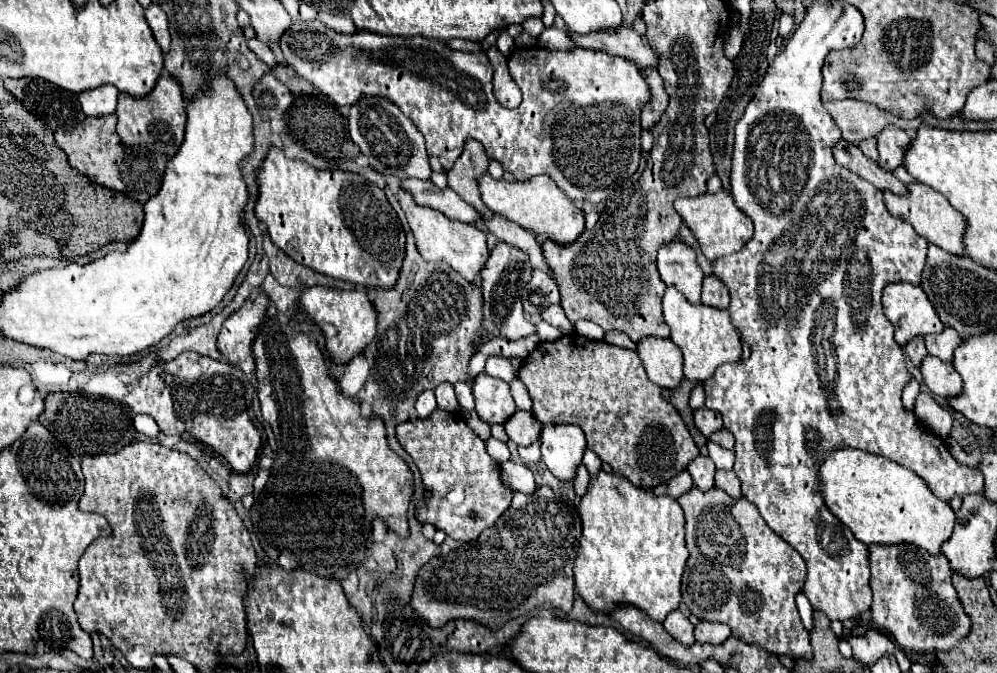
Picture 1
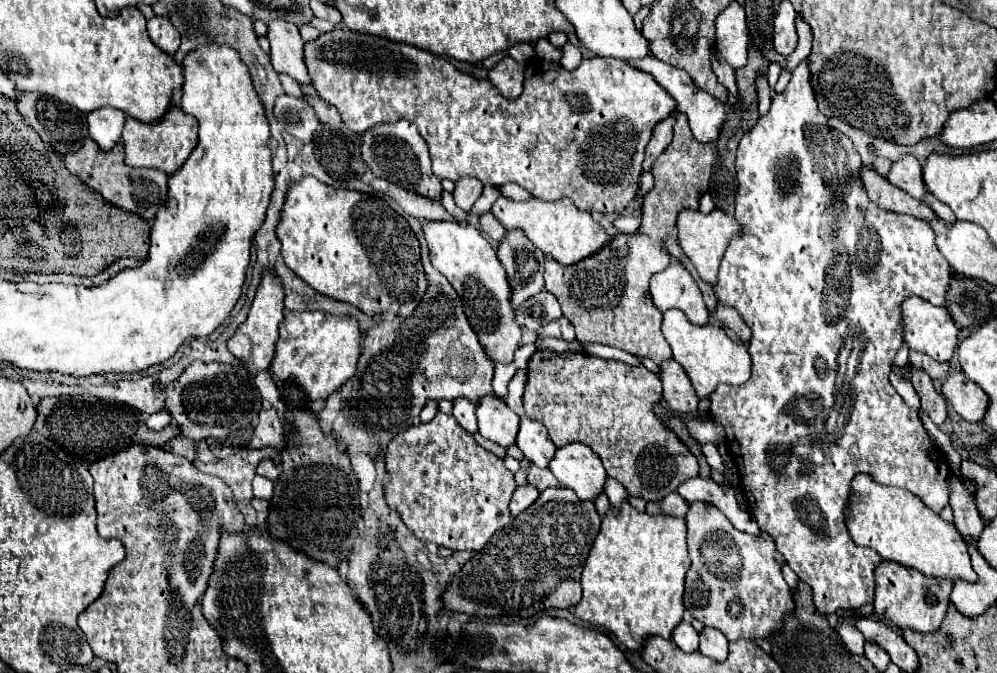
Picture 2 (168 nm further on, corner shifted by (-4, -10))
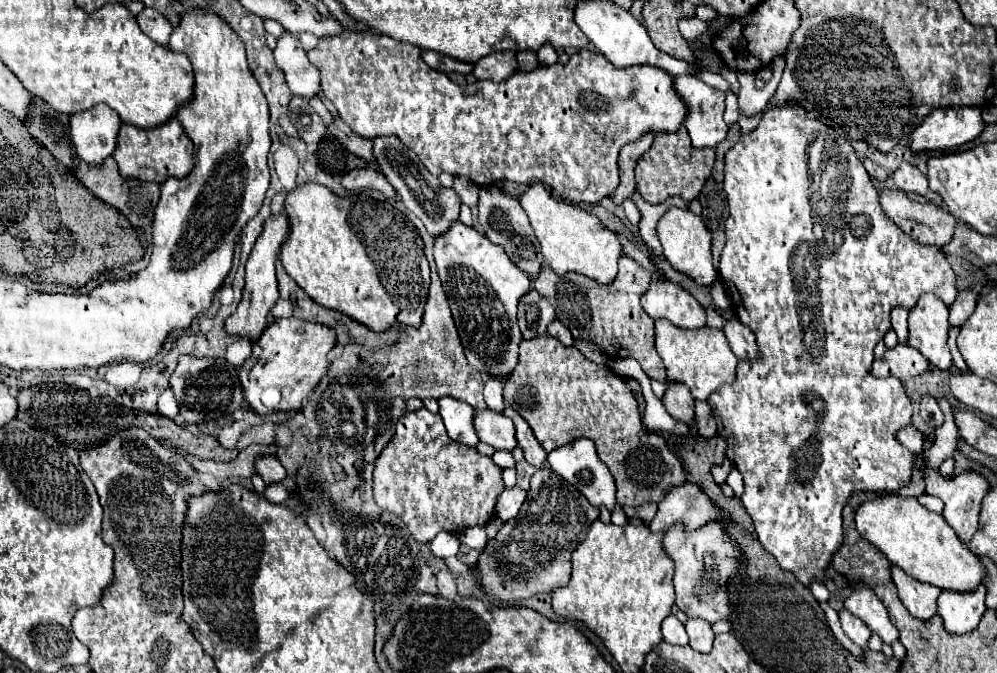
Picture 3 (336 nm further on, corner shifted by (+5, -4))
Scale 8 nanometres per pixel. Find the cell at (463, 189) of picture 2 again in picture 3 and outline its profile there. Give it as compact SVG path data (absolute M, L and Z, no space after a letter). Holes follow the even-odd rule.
M456 176L452 188L454 188L454 192L458 194L458 198L460 198L463 204L468 205L470 208L477 205L479 186L474 184L472 180L468 180L468 178L464 178L464 176L462 176L462 178Z

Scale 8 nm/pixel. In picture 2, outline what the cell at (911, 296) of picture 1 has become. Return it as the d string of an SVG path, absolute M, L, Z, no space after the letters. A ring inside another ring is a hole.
M911 296L903 304L903 324L905 324L903 340L909 344L911 350L923 352L937 362L949 362L951 360L955 346L957 346L957 326L953 324L953 318L949 318L945 308L933 306L927 300Z

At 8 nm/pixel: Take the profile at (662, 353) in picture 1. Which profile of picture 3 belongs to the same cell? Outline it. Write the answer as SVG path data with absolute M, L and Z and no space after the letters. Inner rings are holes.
M666 380L666 392L662 396L662 402L666 406L666 412L674 416L676 420L682 420L686 424L692 422L694 418L694 398L688 390L688 386L680 382Z

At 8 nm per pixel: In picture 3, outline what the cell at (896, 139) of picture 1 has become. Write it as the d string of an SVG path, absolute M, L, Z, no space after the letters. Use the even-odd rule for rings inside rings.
M902 162L902 164L890 174L890 178L892 178L892 182L894 182L900 190L920 194L920 196L932 200L932 202L938 204L938 206L942 204L942 202L940 202L940 196L928 188L928 180L926 180L926 176L924 176L916 166Z

